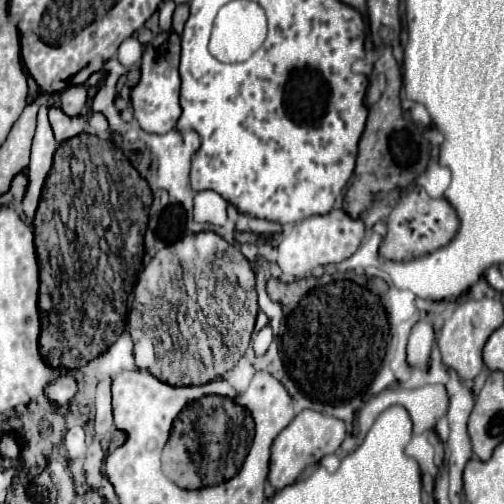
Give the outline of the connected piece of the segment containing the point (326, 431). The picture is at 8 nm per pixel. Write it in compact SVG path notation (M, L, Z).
M303 410L299 412L293 422L281 430L281 434L275 438L271 446L271 470L269 470L269 482L275 490L283 490L285 486L295 484L307 466L315 464L315 454L321 458L325 454L337 452L345 438L345 424L333 416L325 416L315 410Z

